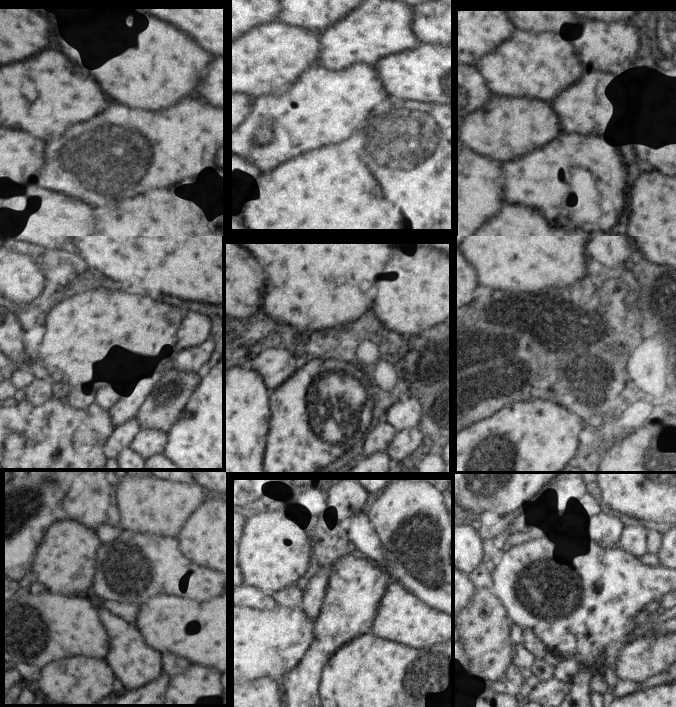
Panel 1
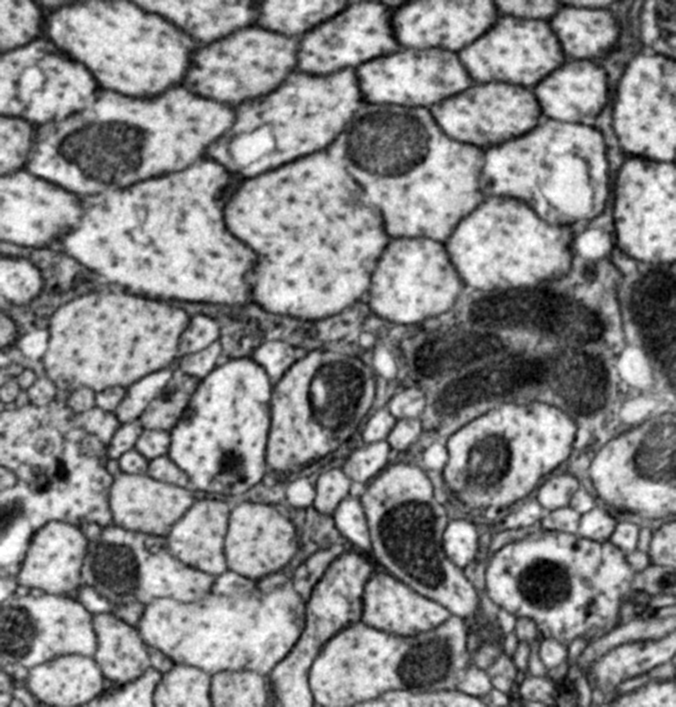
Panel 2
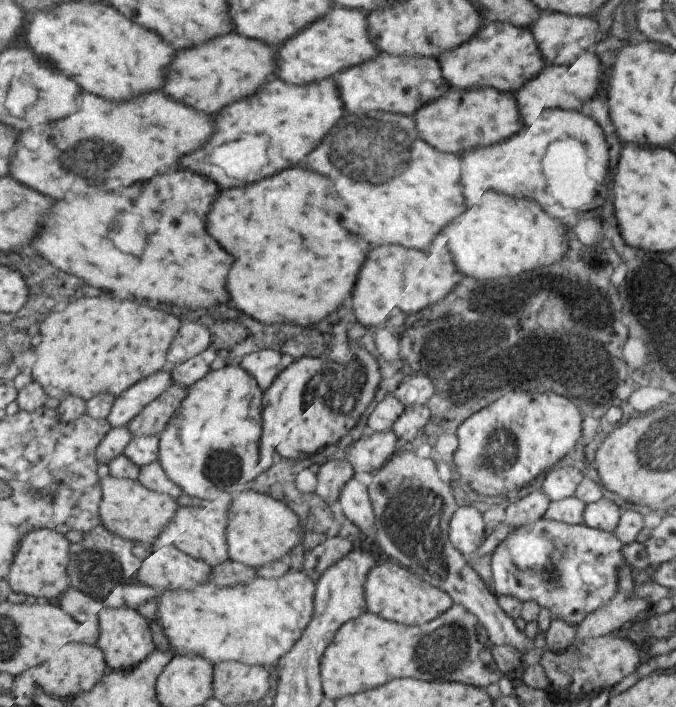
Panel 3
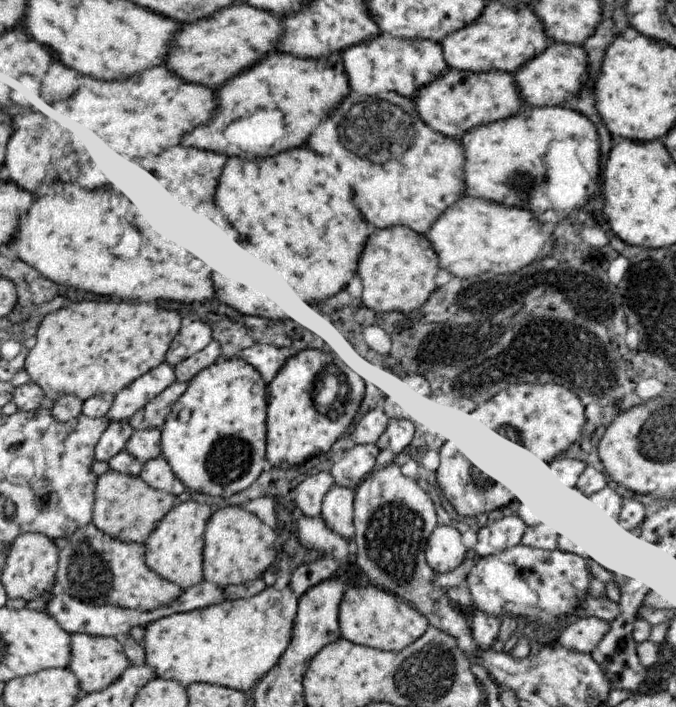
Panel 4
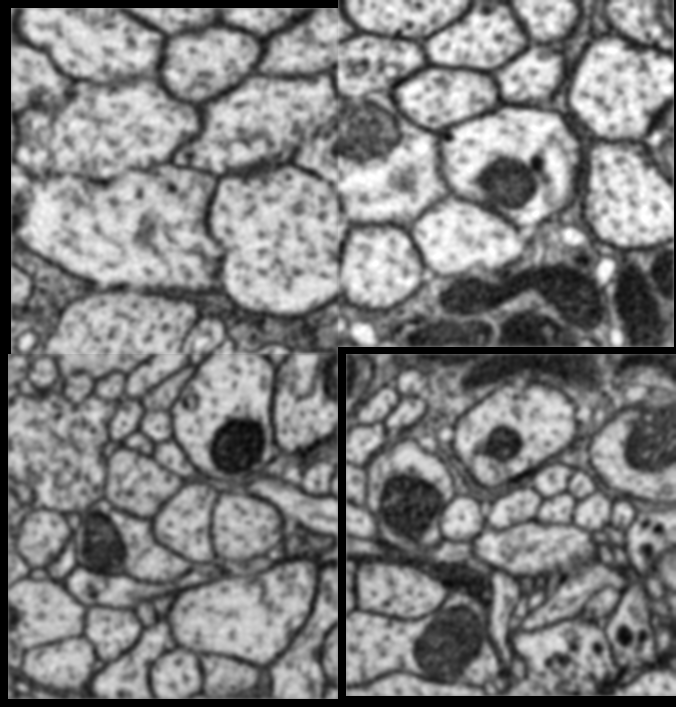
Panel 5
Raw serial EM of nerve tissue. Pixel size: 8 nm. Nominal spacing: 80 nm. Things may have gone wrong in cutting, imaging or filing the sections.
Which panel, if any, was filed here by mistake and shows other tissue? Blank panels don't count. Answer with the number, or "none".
none

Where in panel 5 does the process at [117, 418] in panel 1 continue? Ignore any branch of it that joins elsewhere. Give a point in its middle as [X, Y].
[155, 369]

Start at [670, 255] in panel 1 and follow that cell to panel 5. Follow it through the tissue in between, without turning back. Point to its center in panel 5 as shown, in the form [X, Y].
[628, 204]

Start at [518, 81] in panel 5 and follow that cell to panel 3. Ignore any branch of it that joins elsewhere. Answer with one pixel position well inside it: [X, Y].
[573, 77]

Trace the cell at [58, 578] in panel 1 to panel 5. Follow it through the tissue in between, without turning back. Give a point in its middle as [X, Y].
[42, 536]

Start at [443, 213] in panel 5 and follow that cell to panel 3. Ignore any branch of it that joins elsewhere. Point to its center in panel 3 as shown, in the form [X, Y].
[497, 235]

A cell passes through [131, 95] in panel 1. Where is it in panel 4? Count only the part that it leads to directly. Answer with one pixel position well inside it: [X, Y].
[94, 33]

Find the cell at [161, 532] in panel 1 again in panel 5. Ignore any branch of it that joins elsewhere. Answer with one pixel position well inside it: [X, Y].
[135, 483]

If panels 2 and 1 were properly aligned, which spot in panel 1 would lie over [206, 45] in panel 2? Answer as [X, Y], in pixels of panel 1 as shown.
[203, 53]

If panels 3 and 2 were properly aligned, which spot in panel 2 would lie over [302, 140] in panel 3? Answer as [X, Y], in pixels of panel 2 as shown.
[310, 131]

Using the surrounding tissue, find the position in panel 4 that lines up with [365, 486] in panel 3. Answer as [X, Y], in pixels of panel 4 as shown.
[350, 504]

